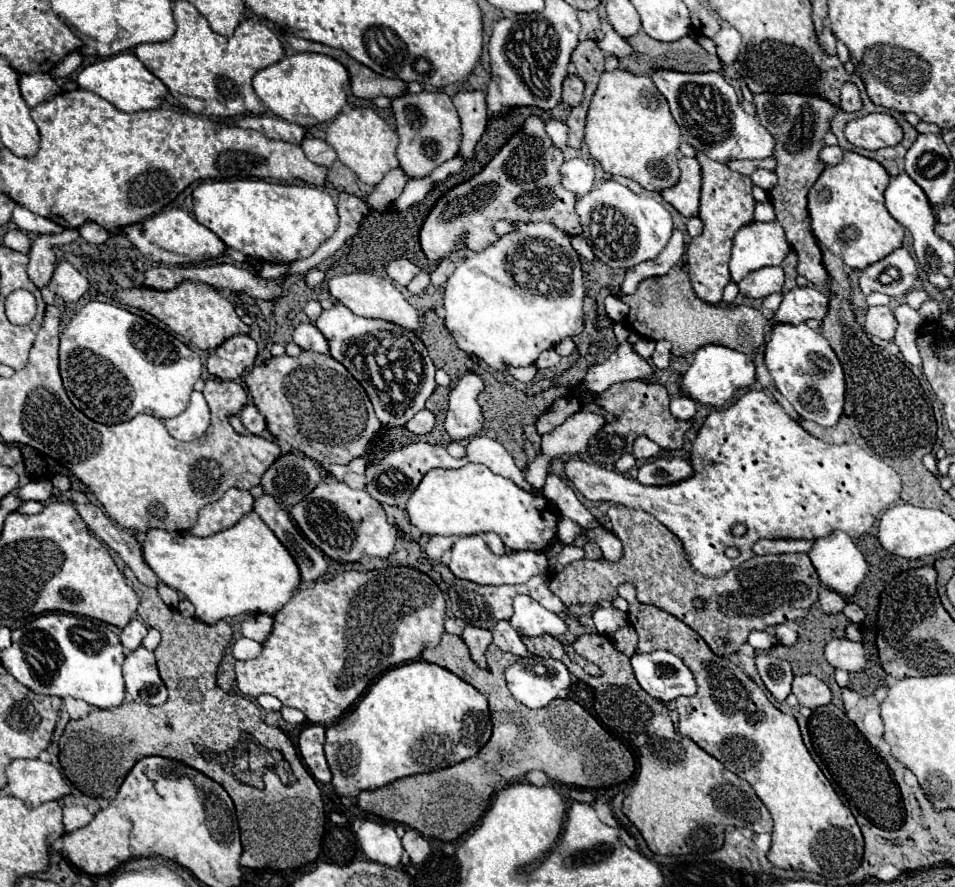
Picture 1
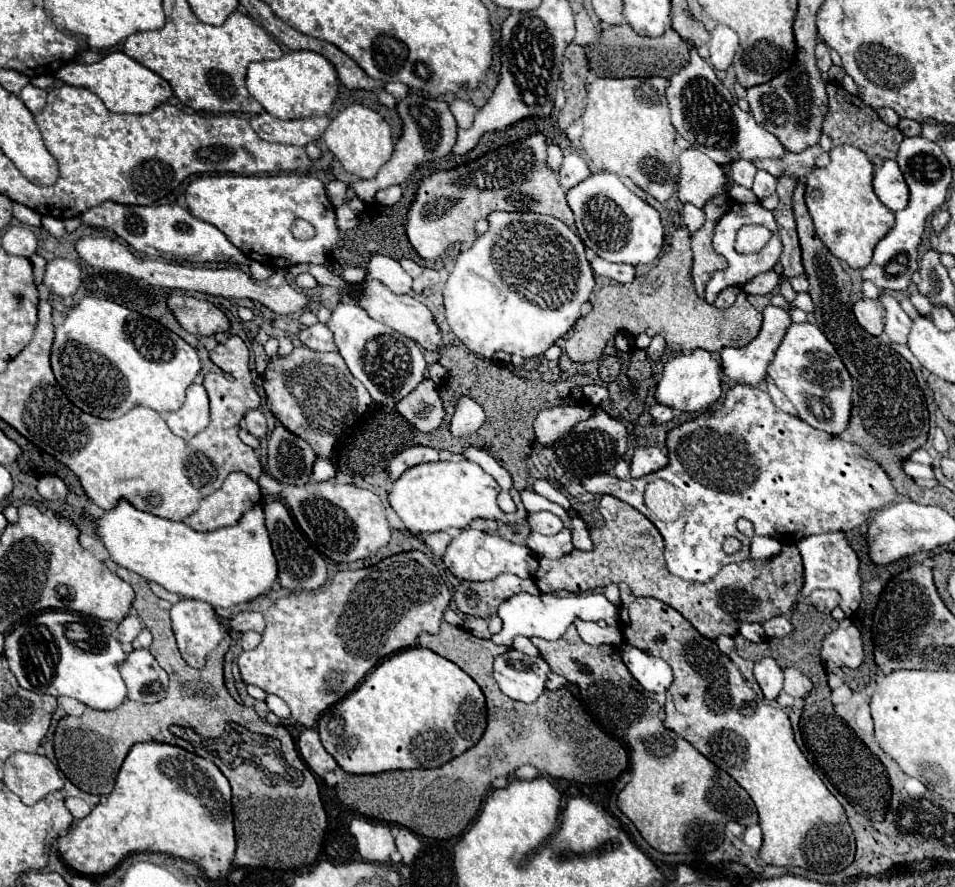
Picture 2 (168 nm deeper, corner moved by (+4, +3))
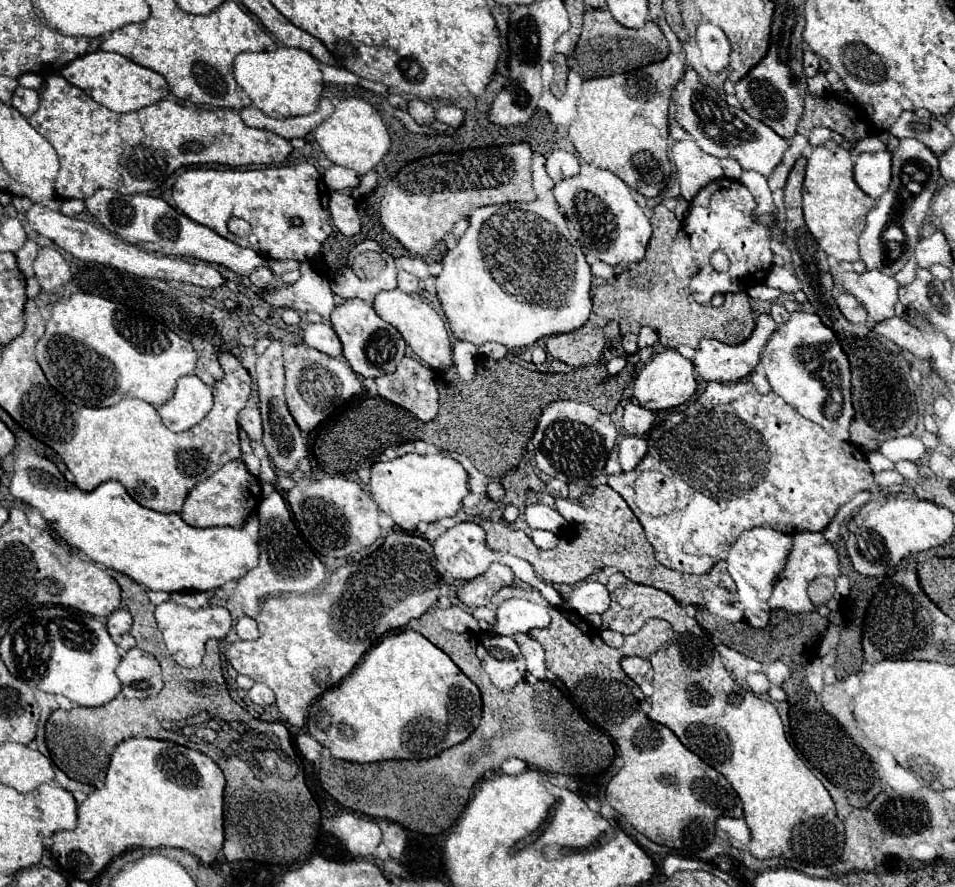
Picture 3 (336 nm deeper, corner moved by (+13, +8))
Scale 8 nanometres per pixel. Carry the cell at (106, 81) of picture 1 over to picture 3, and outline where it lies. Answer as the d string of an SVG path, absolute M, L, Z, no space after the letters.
M85 52L83 56L71 60L71 64L67 64L63 70L59 70L59 74L69 84L87 92L87 96L91 96L97 104L103 104L113 112L131 112L147 104L155 104L157 100L163 100L169 94L167 82L159 72L139 66L117 52Z

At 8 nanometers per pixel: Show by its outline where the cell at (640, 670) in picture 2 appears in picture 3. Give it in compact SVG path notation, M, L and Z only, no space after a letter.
M625 656L621 658L621 668L625 670L625 674L635 680L637 684L645 684L645 682L653 682L653 668L651 662L645 658L637 658L637 656Z

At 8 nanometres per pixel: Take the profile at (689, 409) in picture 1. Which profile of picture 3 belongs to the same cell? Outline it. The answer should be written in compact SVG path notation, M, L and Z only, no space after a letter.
M635 400L627 402L625 412L623 412L623 420L621 420L621 426L627 434L641 436L651 428L653 422L655 422L655 414L649 408L643 408L641 404L635 404Z

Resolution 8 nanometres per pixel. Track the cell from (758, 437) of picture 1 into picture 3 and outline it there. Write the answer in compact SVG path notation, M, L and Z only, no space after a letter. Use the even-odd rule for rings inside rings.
M751 380L731 384L710 382L697 399L697 404L705 412L697 412L691 406L685 412L669 414L663 424L651 430L649 442L653 442L653 452L649 452L633 472L607 476L607 484L619 492L619 496L629 504L629 508L643 524L647 540L655 550L655 560L669 570L685 574L709 572L715 562L727 558L731 546L743 530L757 526L765 526L783 534L823 530L835 516L837 508L851 500L857 492L881 492L881 486L875 482L873 470L869 468L867 456L861 448L847 440L833 440L821 426L799 416L777 394L769 392L761 396ZM645 470L659 470L675 484L683 484L681 498L685 498L685 506L679 508L677 492L663 492L663 476L641 474Z

